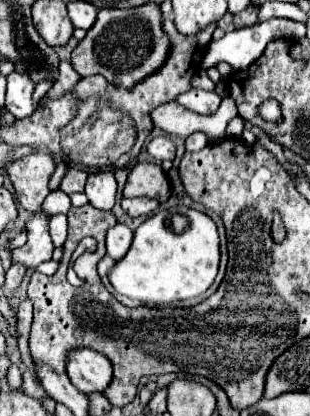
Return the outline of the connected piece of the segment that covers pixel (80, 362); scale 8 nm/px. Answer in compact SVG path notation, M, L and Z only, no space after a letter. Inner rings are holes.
M76 349L68 355L68 377L82 393L104 393L112 383L112 363L98 351Z

